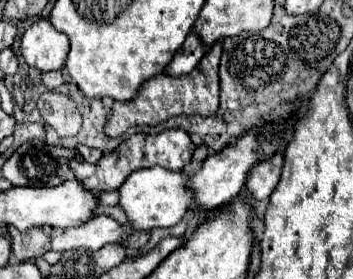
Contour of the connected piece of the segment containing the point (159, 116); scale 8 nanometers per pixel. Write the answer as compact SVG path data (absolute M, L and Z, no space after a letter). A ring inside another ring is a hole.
M213 43L199 65L181 77L171 75L155 75L149 79L143 89L139 91L139 97L133 101L115 101L111 109L111 117L105 125L107 137L119 137L129 127L135 125L159 125L175 115L215 115L219 109L219 57L221 57L221 43Z

